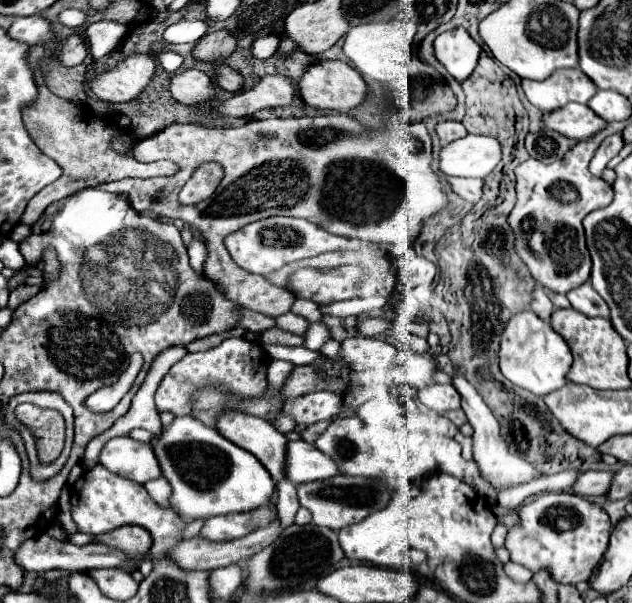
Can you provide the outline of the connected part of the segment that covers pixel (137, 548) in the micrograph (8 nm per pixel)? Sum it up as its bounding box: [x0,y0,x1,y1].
[97,526,151,558]

